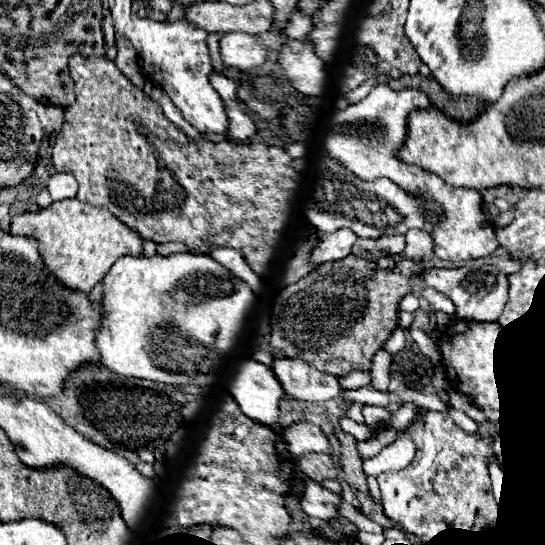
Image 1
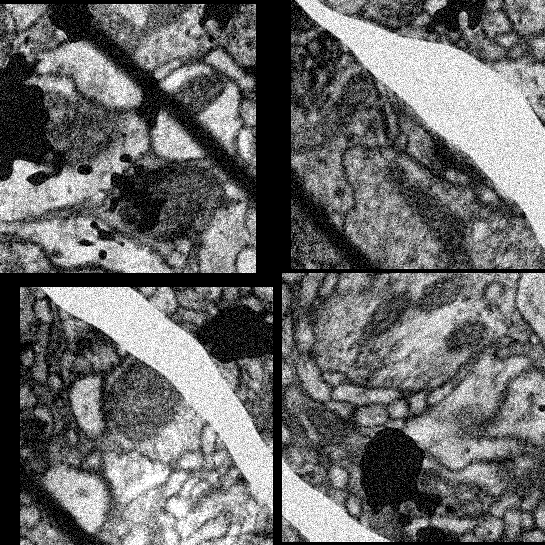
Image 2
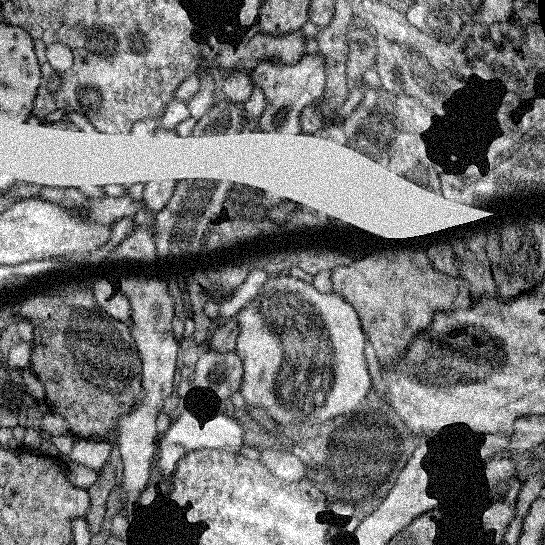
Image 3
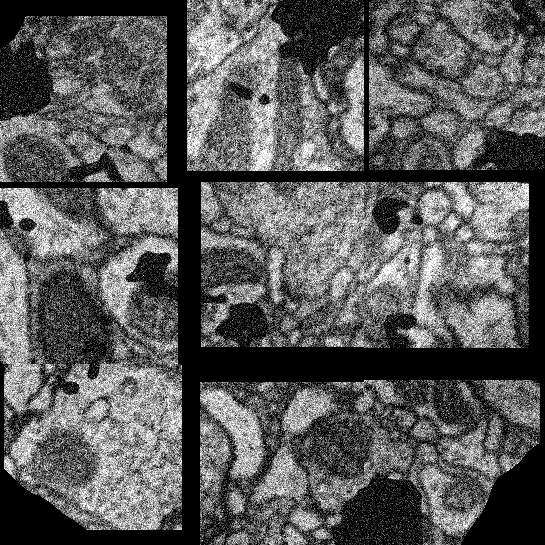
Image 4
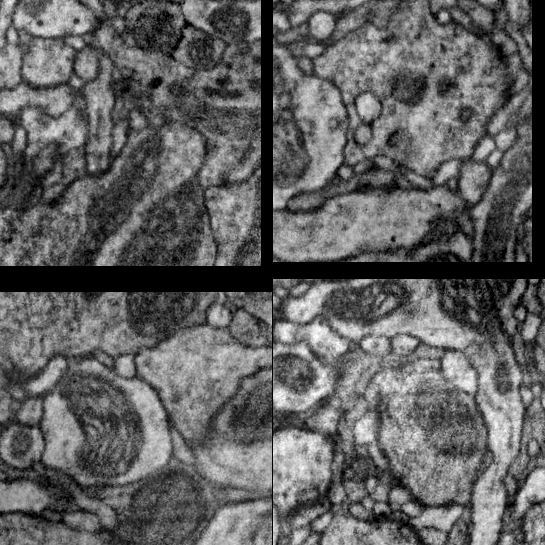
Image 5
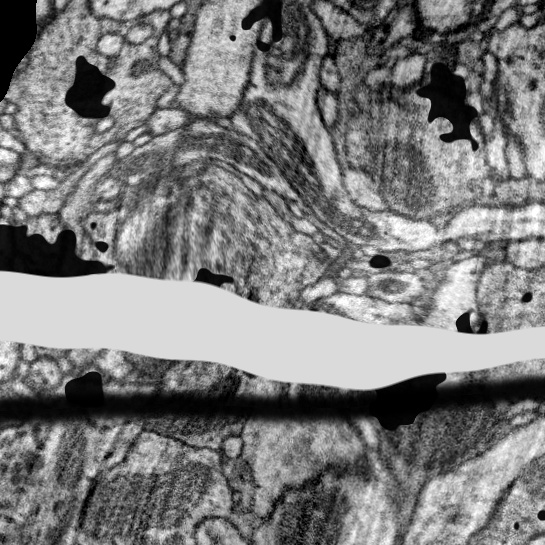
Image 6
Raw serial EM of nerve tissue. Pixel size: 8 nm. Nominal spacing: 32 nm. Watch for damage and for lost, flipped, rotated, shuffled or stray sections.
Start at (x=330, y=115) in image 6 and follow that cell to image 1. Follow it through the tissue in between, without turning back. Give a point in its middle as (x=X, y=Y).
(x=394, y=243)

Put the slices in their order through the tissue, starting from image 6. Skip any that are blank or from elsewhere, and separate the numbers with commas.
6, 5, 3, 4, 2, 1

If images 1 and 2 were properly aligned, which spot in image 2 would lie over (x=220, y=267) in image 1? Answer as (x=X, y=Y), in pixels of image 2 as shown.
(x=212, y=68)

